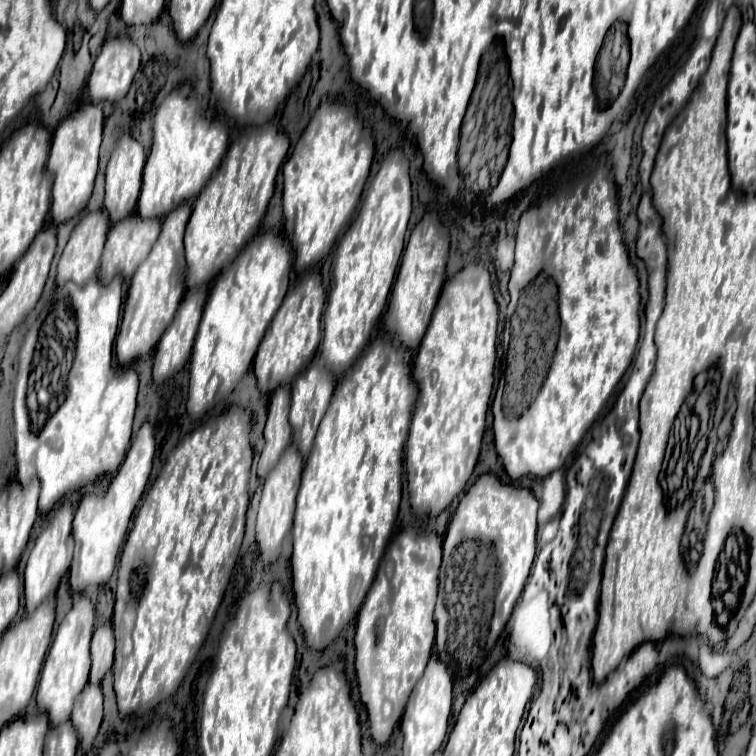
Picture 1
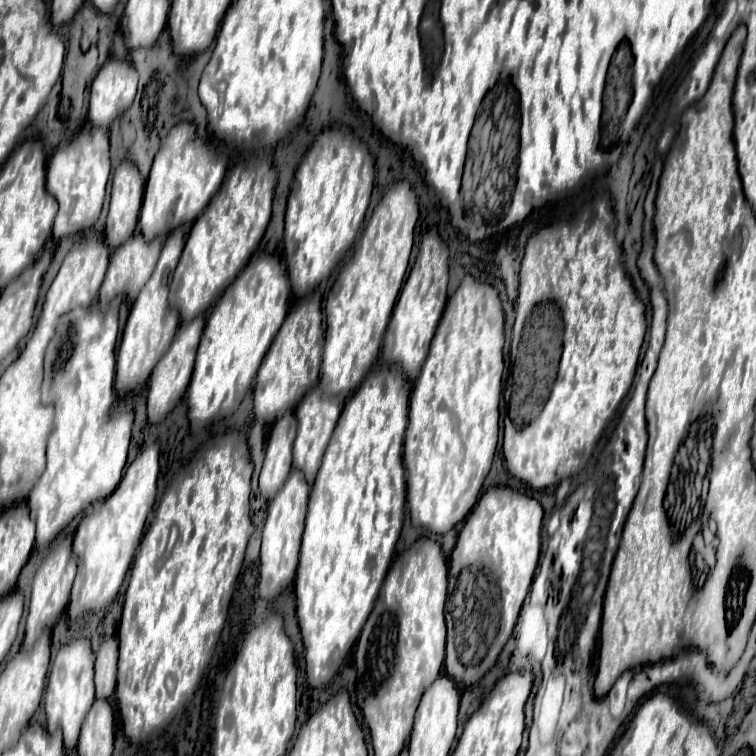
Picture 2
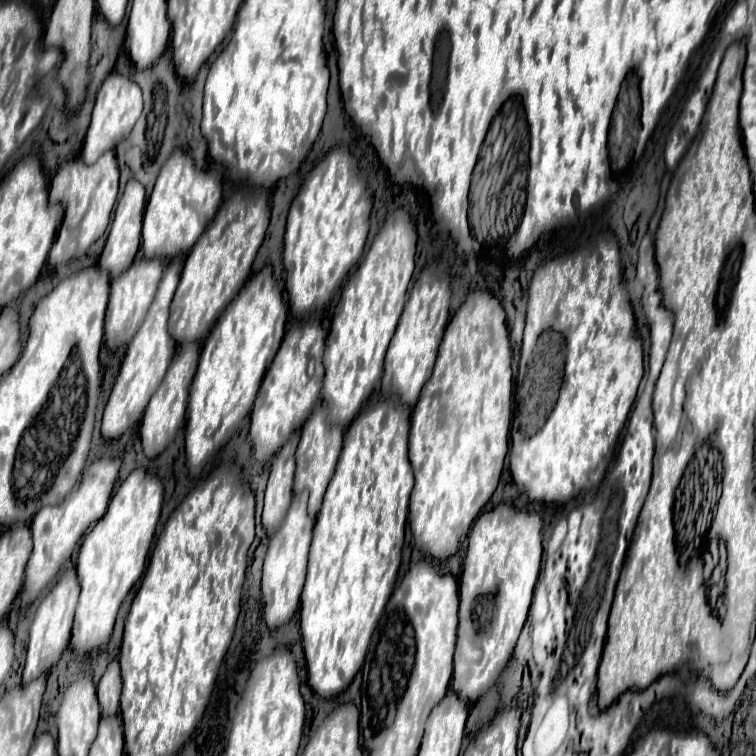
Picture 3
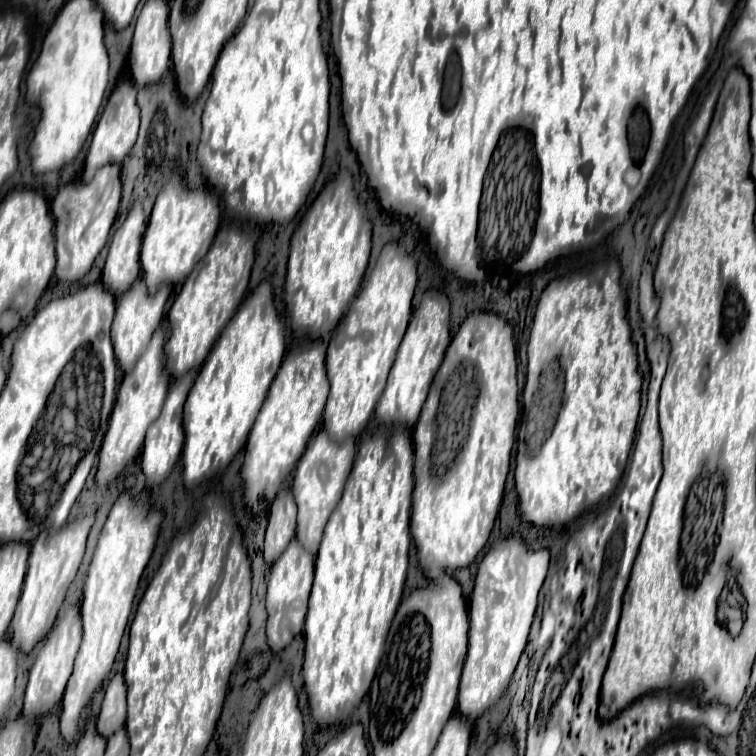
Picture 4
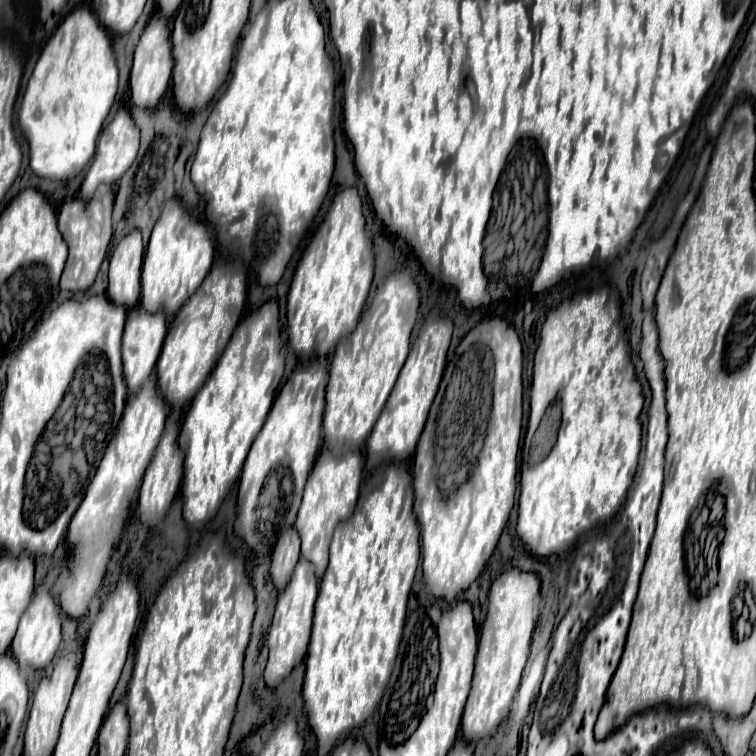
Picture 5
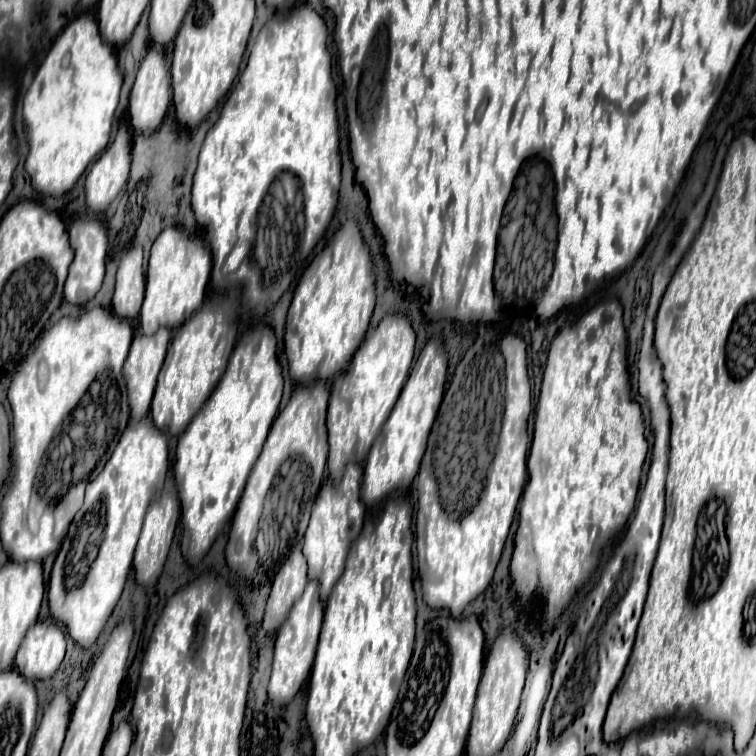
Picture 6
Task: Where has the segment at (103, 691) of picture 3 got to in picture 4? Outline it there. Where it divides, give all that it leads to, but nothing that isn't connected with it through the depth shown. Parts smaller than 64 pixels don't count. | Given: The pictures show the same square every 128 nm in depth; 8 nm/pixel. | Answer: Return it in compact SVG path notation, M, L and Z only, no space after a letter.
M112 676L102 700L102 710L98 714L98 732L108 738L116 728L124 726L126 716L126 686L122 676Z

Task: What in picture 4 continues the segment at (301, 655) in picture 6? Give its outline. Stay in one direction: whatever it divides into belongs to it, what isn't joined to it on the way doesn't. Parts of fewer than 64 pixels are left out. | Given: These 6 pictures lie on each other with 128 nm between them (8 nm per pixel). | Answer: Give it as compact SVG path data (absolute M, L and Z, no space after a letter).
M294 536L282 556L272 564L268 578L268 594L266 594L266 610L268 610L268 646L272 652L280 652L286 648L296 634L304 628L304 616L308 608L310 586L314 580L314 556L298 542Z

